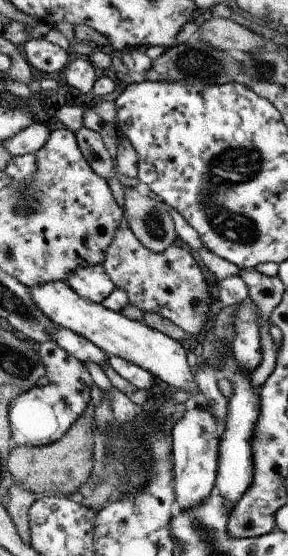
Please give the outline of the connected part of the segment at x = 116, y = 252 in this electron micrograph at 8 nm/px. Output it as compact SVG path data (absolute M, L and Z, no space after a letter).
M123 216L119 229L115 229L113 241L109 245L102 266L113 285L127 293L129 303L144 313L161 315L193 335L198 334L205 326L207 313L214 299L208 290L205 275L191 250L173 243L163 253L153 253L135 237Z

